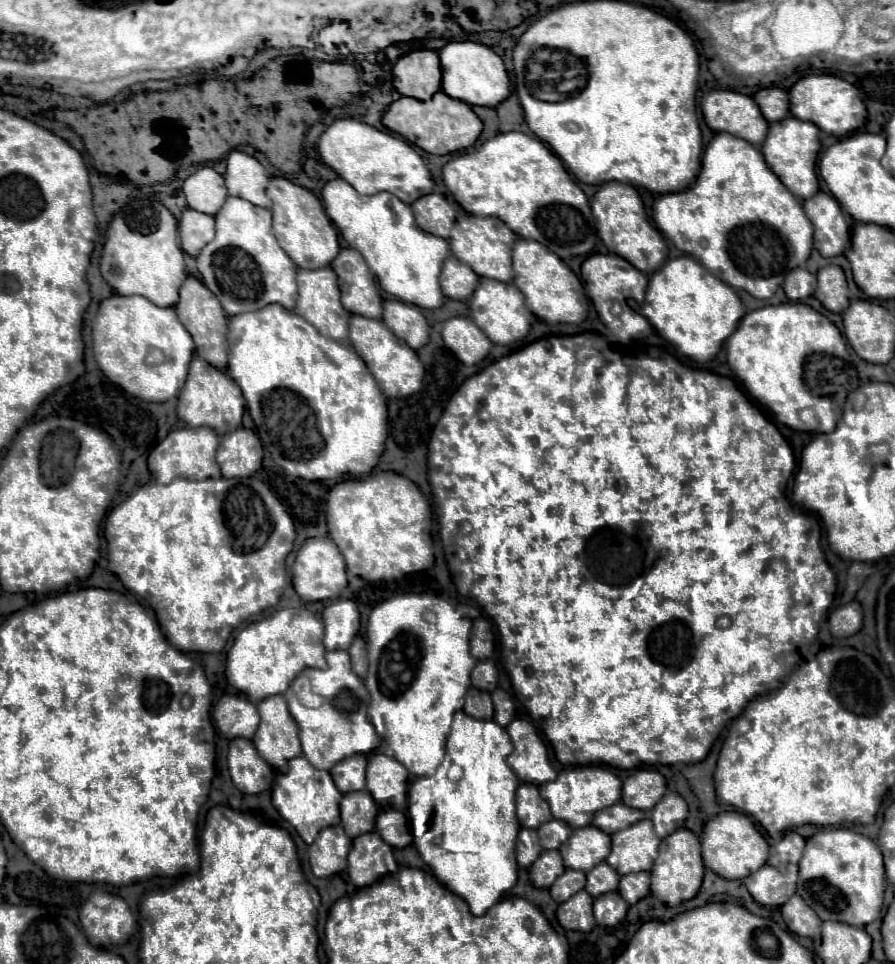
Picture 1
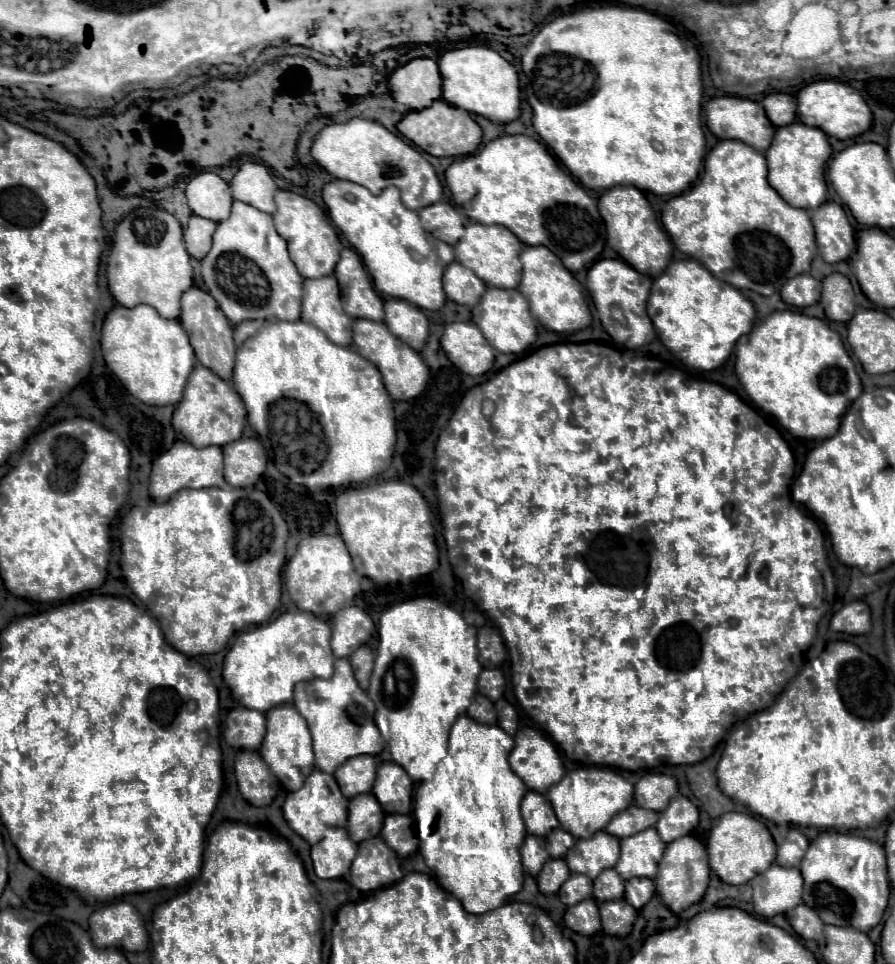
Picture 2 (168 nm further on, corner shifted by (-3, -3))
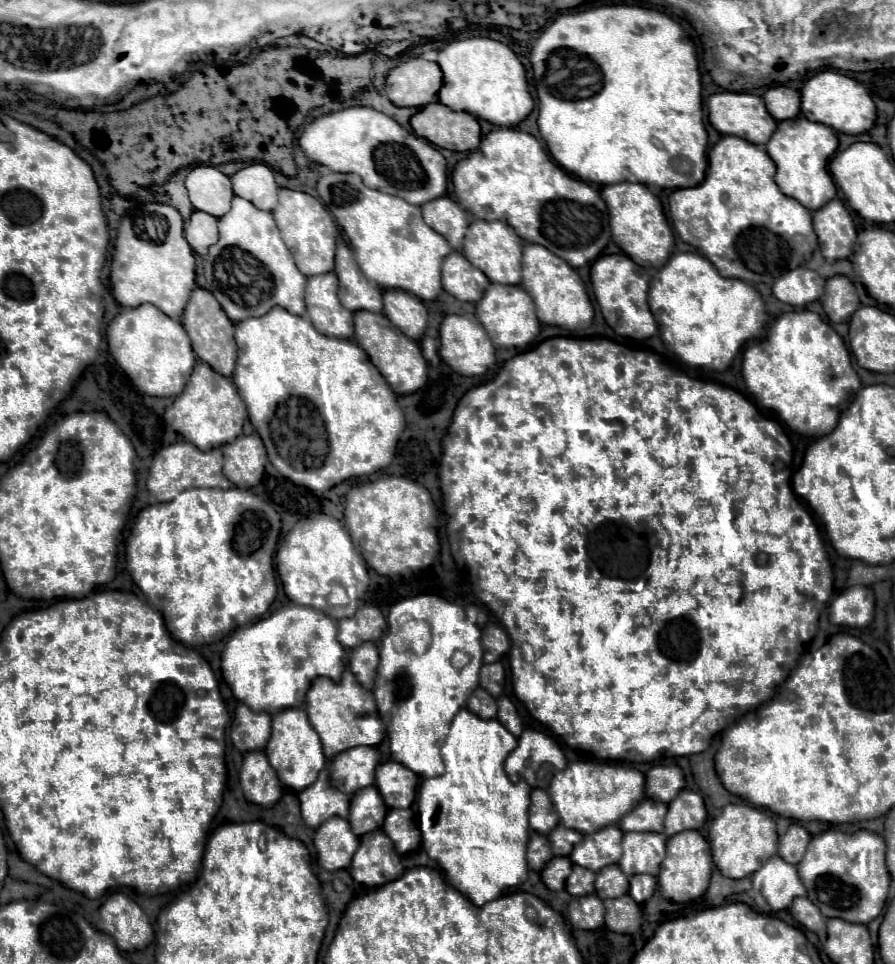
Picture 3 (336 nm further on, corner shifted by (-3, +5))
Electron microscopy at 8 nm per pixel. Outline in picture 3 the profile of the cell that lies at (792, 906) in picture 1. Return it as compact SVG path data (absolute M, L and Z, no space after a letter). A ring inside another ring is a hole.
M808 897L794 899L794 903L790 907L790 913L800 925L804 925L806 929L814 931L816 935L826 933L826 917L820 915L820 909Z

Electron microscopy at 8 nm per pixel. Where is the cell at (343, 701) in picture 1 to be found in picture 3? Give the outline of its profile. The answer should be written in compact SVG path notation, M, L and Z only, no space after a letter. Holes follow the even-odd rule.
M344 671L340 683L334 683L328 677L314 679L310 691L306 693L306 713L312 727L320 735L320 741L324 745L324 755L328 759L350 747L378 745L382 741L384 725L376 711L376 701L372 699L372 691L364 689L350 671Z

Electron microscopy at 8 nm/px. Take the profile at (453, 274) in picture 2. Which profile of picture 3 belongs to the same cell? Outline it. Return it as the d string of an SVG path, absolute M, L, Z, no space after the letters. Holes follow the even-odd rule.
M452 251L442 261L442 287L460 301L480 301L488 287L488 277L476 269L462 253Z

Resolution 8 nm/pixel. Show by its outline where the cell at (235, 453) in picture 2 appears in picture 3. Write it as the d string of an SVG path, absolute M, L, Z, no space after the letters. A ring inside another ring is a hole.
M258 433L242 435L220 447L224 453L224 477L236 487L256 487L264 477L266 451Z

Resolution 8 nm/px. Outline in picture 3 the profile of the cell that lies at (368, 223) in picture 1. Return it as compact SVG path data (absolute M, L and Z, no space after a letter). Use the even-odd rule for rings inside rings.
M352 173L322 175L316 189L350 239L356 263L368 281L382 289L404 289L424 301L438 297L442 291L440 265L452 247L440 233L424 223L420 207L410 205L400 197L370 189Z

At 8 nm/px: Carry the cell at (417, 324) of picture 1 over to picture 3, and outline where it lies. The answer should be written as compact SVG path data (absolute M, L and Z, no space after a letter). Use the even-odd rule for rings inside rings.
M396 289L384 291L384 315L410 339L418 341L424 335L428 311L414 295Z

